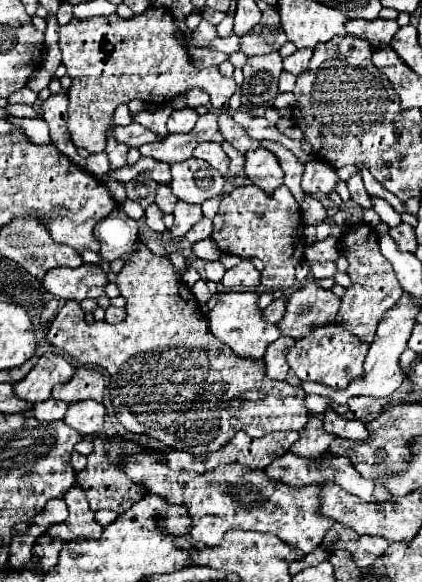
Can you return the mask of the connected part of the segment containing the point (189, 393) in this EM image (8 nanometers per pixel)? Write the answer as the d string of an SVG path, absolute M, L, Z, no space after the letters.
M140 248L138 252L134 252L132 256L126 258L126 264L124 268L120 270L118 278L116 278L116 284L122 292L122 296L126 298L126 320L120 322L120 324L108 324L108 322L94 322L94 324L88 324L84 320L84 310L80 308L80 302L76 300L68 300L64 304L64 308L54 316L54 320L48 324L48 342L62 348L64 352L68 352L70 356L74 356L76 360L84 362L84 364L96 364L96 366L104 366L108 372L110 372L110 398L112 398L112 406L114 406L114 412L118 414L118 420L120 424L128 430L128 432L134 432L134 434L148 434L176 450L184 450L184 452L190 452L190 454L210 454L210 452L216 452L220 450L238 430L244 430L248 432L250 436L254 438L260 438L264 434L270 434L270 432L276 432L276 430L302 430L308 422L308 410L306 410L306 396L304 396L304 390L300 386L292 386L288 382L276 382L276 380L270 380L266 376L266 370L264 370L264 362L262 360L252 360L252 358L240 358L238 354L234 354L234 350L230 346L224 346L224 342L220 342L208 328L208 322L206 322L206 316L200 312L200 306L190 290L190 286L182 280L184 276L184 270L176 270L174 264L170 262L168 256L158 256L158 254L152 254L148 248Z

